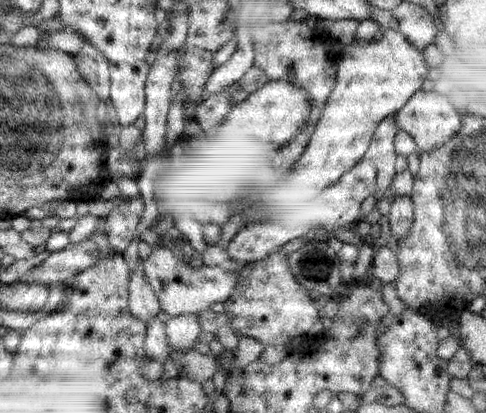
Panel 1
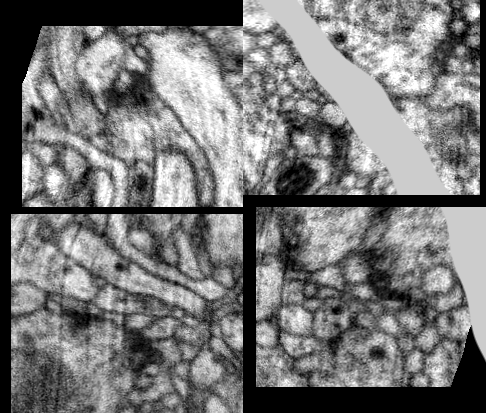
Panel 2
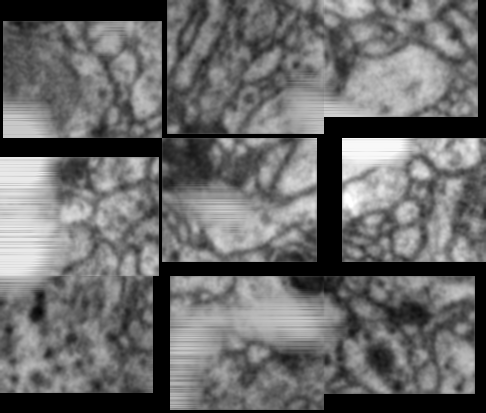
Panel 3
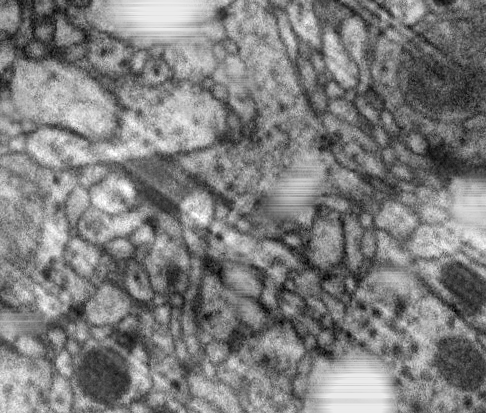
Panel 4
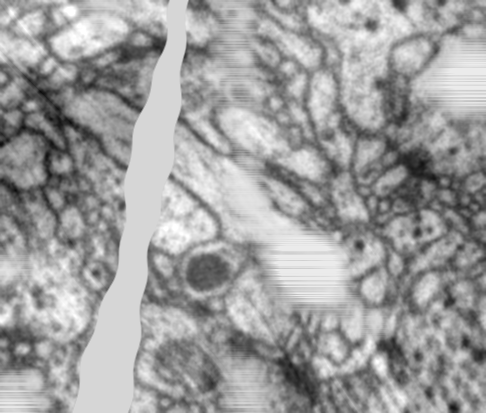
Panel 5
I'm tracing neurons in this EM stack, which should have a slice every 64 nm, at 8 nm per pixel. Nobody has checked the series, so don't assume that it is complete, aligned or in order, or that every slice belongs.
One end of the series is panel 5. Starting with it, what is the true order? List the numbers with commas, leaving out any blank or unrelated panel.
5, 2, 1, 3, 4

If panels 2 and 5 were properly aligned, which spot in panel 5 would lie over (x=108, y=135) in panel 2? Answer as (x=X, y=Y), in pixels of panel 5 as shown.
(x=206, y=51)

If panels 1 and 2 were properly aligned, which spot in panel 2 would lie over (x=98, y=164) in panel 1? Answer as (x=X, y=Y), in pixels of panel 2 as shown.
(x=110, y=336)

